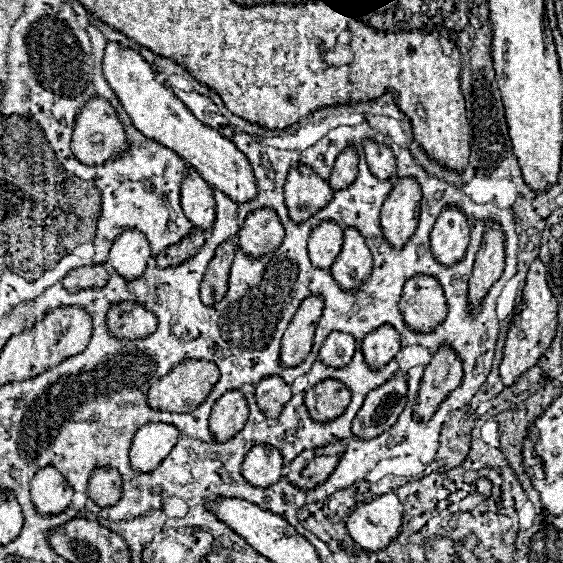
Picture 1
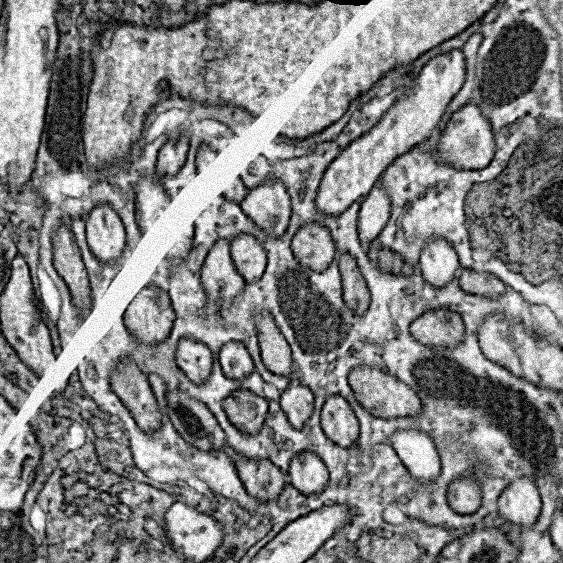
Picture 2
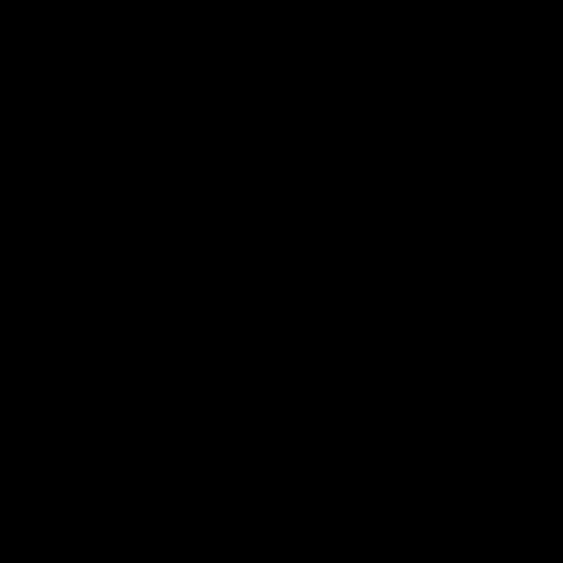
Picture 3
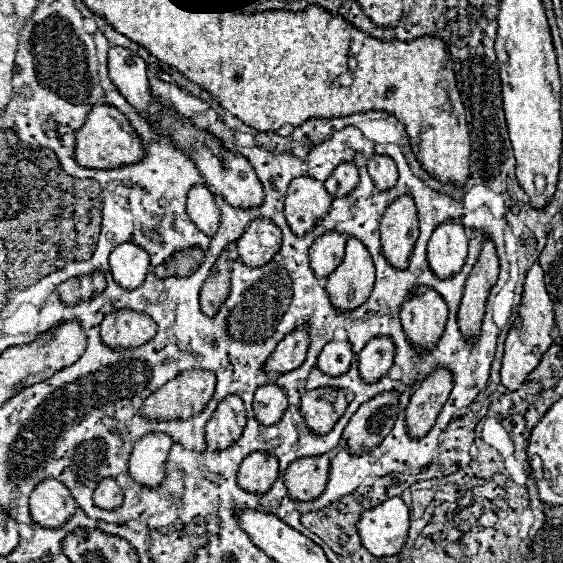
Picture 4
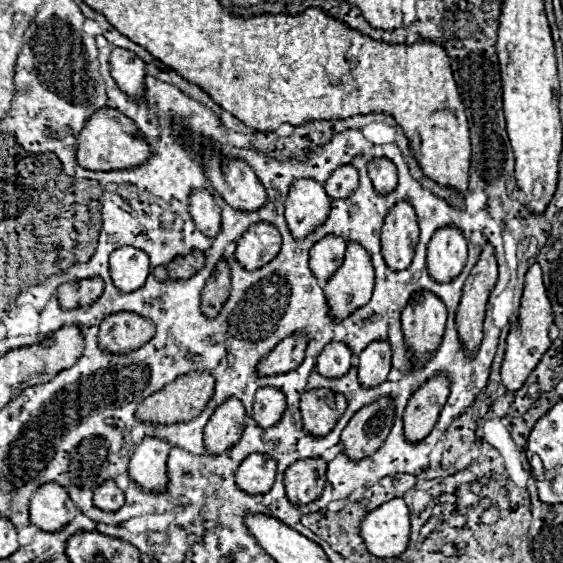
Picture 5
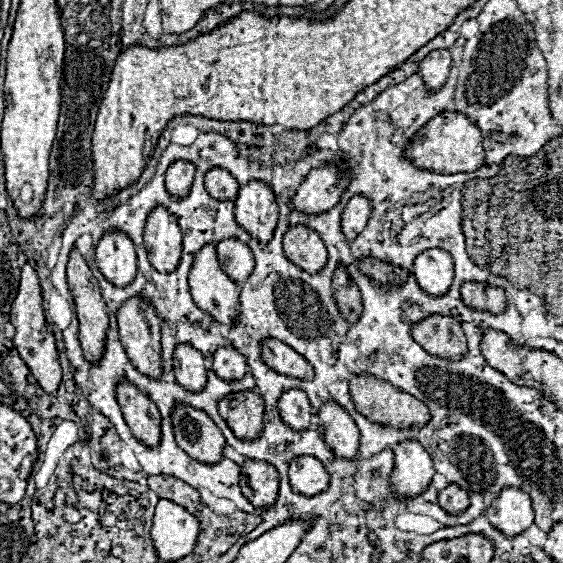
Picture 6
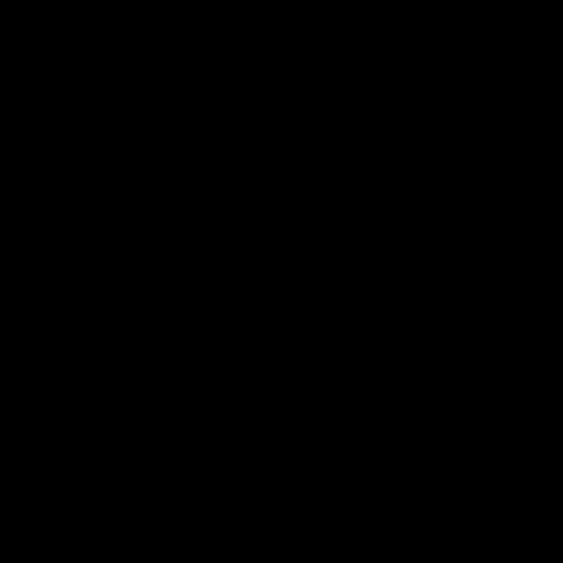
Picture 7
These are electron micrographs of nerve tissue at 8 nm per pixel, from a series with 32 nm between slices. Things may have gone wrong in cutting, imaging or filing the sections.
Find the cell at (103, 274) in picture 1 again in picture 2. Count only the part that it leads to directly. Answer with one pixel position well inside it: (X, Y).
(487, 284)

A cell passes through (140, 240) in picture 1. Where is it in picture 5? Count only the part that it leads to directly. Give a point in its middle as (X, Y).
(129, 266)

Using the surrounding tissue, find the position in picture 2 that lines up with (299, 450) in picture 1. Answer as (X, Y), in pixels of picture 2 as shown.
(271, 457)

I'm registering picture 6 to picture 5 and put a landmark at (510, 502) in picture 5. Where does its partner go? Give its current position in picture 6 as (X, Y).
(52, 502)

